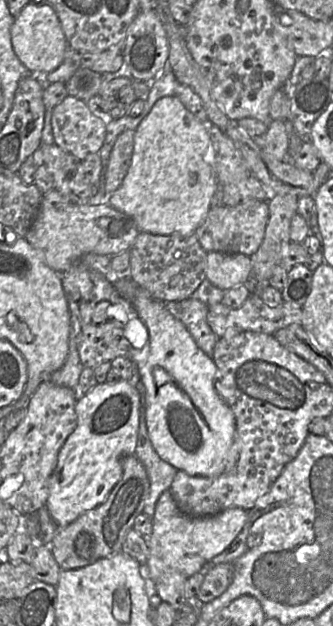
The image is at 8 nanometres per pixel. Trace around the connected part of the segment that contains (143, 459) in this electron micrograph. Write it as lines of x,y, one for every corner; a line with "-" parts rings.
142,406
135,455
145,467
149,479
149,496
143,508
143,512
150,518
153,518
155,506
160,495
165,490
170,489
173,478
178,470
163,461
154,450
148,436
146,419

